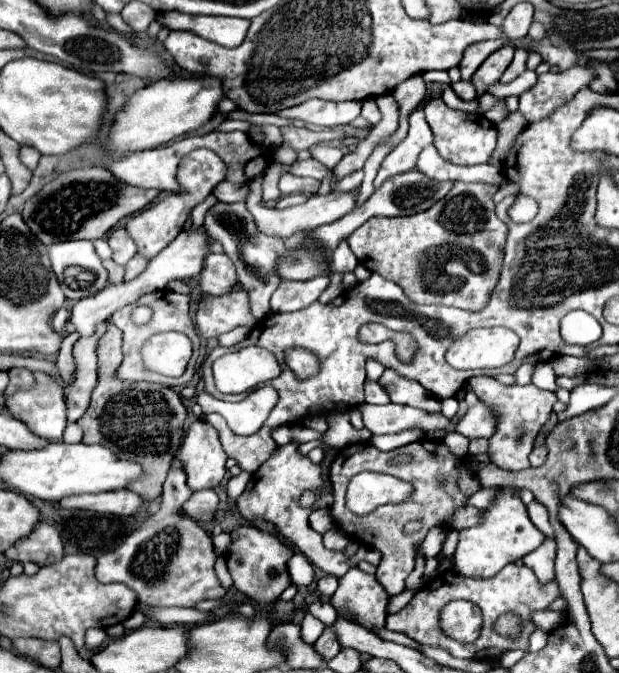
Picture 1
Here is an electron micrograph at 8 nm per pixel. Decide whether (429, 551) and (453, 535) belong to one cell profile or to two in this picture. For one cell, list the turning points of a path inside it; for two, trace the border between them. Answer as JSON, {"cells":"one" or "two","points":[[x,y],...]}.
{"cells":"two","points":[[440,554],[440,552],[442,551],[442,545],[446,538],[448,528]]}

